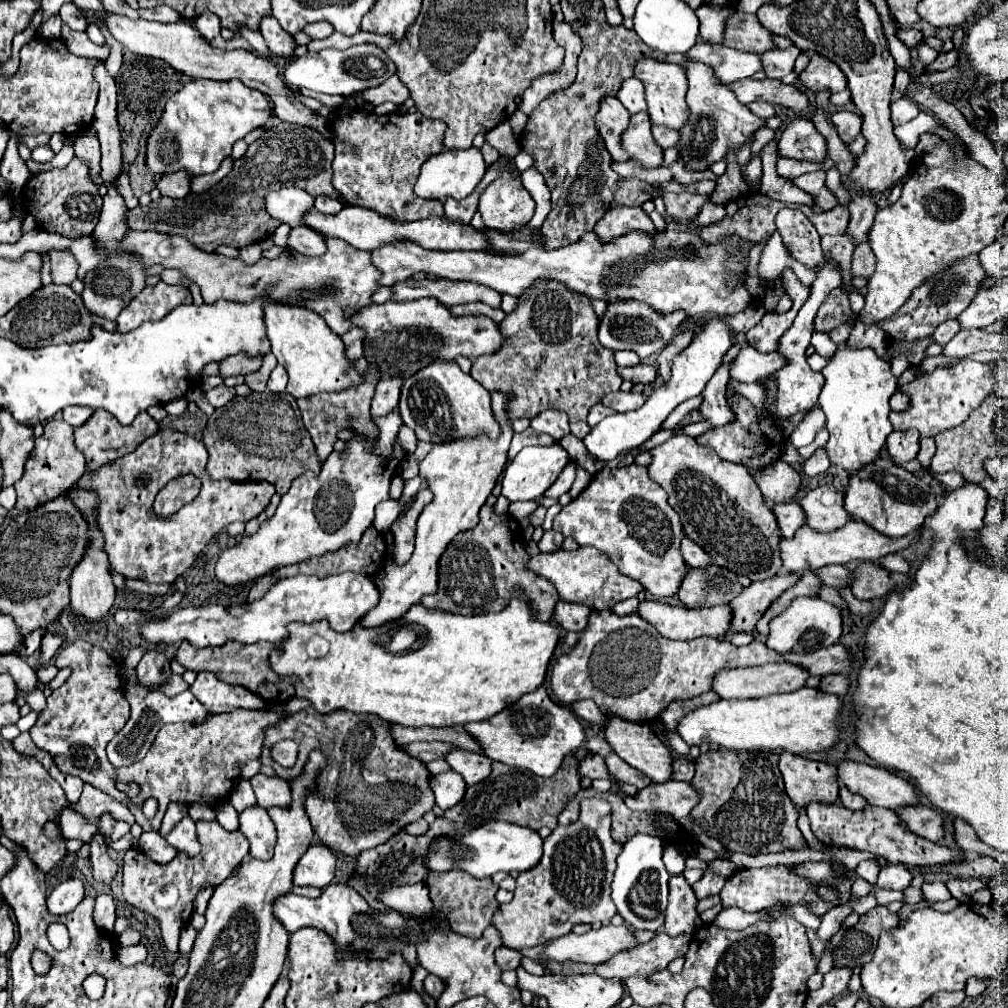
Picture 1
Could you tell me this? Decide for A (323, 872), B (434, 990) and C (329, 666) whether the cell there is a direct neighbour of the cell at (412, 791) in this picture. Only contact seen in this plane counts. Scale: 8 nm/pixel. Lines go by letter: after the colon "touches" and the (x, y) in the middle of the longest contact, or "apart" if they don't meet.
A: touches (327, 846)
B: apart
C: touches (352, 711)

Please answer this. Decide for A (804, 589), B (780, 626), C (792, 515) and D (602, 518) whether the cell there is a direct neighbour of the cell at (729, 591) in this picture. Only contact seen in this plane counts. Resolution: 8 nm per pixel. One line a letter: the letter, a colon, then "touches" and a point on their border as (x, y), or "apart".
A: apart
B: apart
C: apart
D: touches (682, 580)

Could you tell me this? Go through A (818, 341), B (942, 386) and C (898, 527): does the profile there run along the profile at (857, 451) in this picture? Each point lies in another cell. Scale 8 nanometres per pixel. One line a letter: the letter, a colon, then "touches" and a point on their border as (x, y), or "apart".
A: touches (831, 352)
B: touches (890, 421)
C: touches (862, 467)

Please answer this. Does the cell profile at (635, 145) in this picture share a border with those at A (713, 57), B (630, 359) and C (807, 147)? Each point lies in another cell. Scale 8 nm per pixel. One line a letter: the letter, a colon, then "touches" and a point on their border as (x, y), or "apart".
A: apart
B: apart
C: apart

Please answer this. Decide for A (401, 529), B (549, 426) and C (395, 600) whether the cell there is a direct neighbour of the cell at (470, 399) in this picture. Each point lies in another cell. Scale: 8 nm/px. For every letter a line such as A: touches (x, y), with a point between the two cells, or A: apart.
A: apart
B: apart
C: touches (479, 437)

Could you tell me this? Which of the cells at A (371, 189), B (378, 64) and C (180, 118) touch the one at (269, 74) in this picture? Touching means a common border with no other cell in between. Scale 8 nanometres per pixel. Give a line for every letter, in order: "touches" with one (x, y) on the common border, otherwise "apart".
A: touches (331, 129)
B: touches (286, 83)
C: touches (243, 83)

